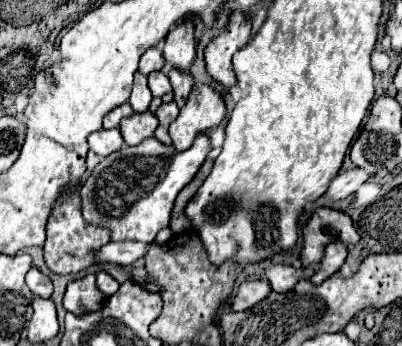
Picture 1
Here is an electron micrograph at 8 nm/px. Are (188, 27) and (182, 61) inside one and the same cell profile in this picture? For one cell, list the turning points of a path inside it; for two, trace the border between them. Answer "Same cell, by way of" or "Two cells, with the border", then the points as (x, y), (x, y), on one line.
Same cell, by way of (183, 60)

